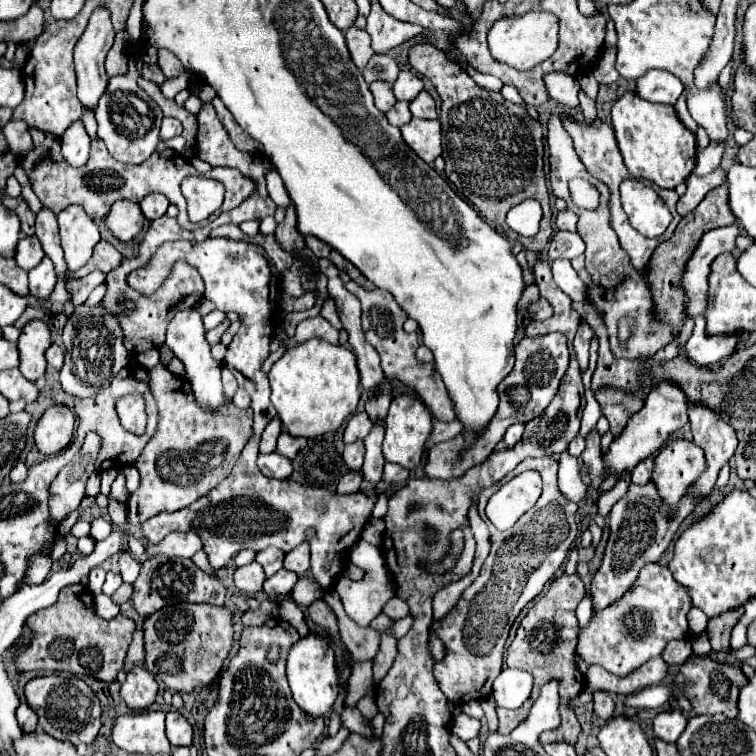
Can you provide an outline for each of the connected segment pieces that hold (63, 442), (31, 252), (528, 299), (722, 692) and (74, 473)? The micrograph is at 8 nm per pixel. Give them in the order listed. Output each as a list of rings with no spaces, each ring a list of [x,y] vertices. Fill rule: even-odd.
[[[67,406],[49,408],[35,426],[35,444],[37,450],[45,456],[63,452],[73,438],[75,414]]]
[[[25,236],[19,240],[19,246],[17,246],[17,254],[15,254],[15,260],[17,264],[23,268],[23,270],[31,270],[35,268],[41,258],[45,256],[43,248],[41,248],[41,242],[37,236]]]
[[[531,284],[531,286],[527,286],[527,290],[523,292],[521,302],[517,304],[517,308],[519,308],[519,310],[525,310],[531,302],[537,302],[537,300],[539,300],[539,290],[537,290],[535,284]]]
[[[691,656],[679,670],[679,674],[675,676],[677,686],[673,698],[689,698],[695,714],[725,714],[727,718],[735,718],[737,716],[737,696],[739,690],[747,684],[747,678],[741,670],[741,666],[737,664],[719,664],[711,658],[701,658],[701,656]],[[687,682],[691,682],[691,686],[687,686]]]
[[[89,432],[85,436],[85,444],[83,444],[83,454],[77,454],[55,478],[53,486],[51,486],[51,518],[53,524],[59,526],[61,520],[73,512],[79,502],[85,496],[85,484],[87,478],[97,472],[95,462],[97,462],[97,454],[101,448],[101,438],[95,432]]]

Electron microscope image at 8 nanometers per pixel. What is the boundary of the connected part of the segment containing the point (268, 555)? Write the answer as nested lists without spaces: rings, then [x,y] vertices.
[[[265,548],[265,550],[257,552],[257,556],[255,556],[255,560],[263,566],[267,578],[283,568],[283,558],[285,558],[285,554],[277,548]]]

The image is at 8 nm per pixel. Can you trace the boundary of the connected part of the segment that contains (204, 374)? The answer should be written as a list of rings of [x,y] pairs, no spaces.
[[[181,310],[173,316],[173,320],[167,328],[165,344],[185,364],[187,380],[191,382],[193,394],[203,408],[207,408],[207,406],[217,408],[223,402],[227,402],[227,398],[223,396],[223,386],[221,386],[221,364],[211,356],[209,344],[205,340],[205,328],[203,328],[203,322],[201,322],[201,316],[197,310]]]

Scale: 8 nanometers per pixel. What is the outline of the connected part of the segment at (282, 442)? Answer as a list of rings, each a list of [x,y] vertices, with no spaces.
[[[283,430],[283,432],[279,434],[279,438],[277,438],[277,452],[279,452],[281,456],[293,460],[293,458],[297,456],[297,452],[299,452],[301,448],[305,448],[305,444],[307,444],[305,438],[293,438],[287,430]]]

